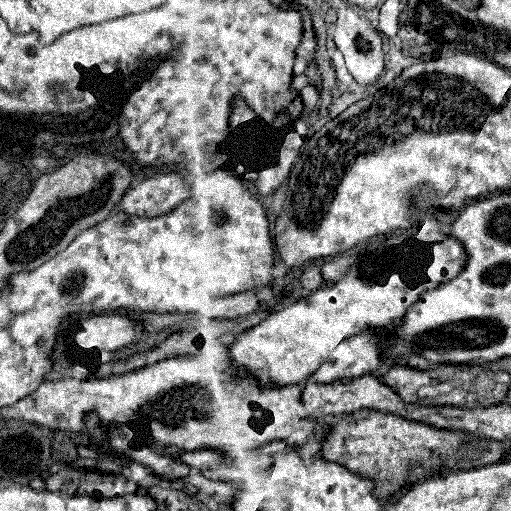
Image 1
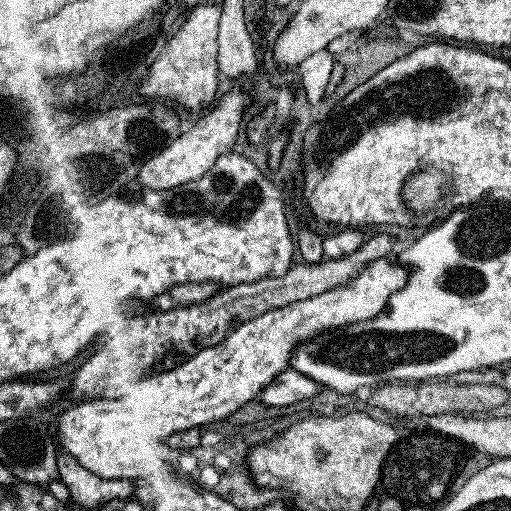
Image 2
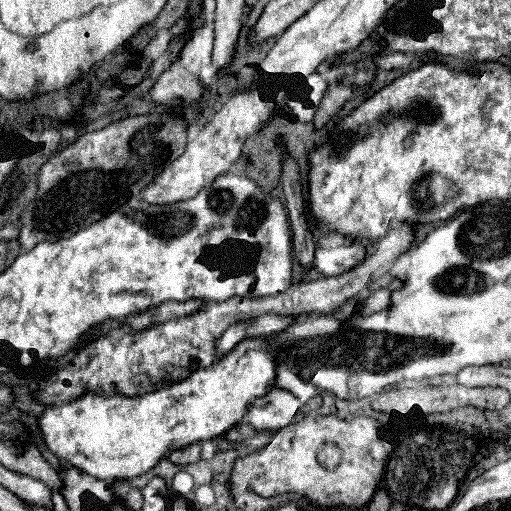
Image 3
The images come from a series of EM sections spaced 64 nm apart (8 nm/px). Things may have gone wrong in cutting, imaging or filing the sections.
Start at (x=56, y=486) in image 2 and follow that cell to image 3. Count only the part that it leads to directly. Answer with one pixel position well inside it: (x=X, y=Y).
(x=61, y=509)

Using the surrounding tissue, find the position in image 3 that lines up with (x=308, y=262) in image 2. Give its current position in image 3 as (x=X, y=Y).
(x=305, y=280)

